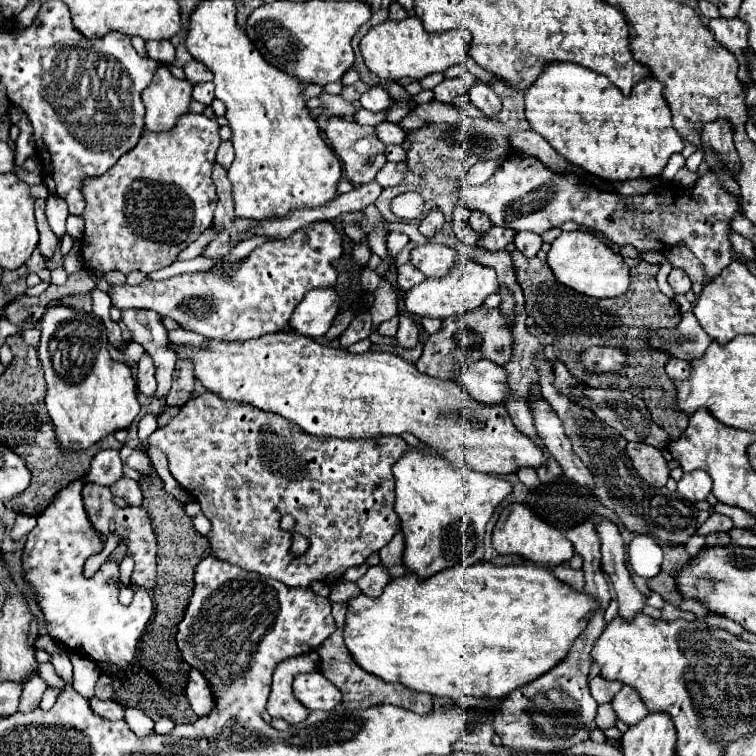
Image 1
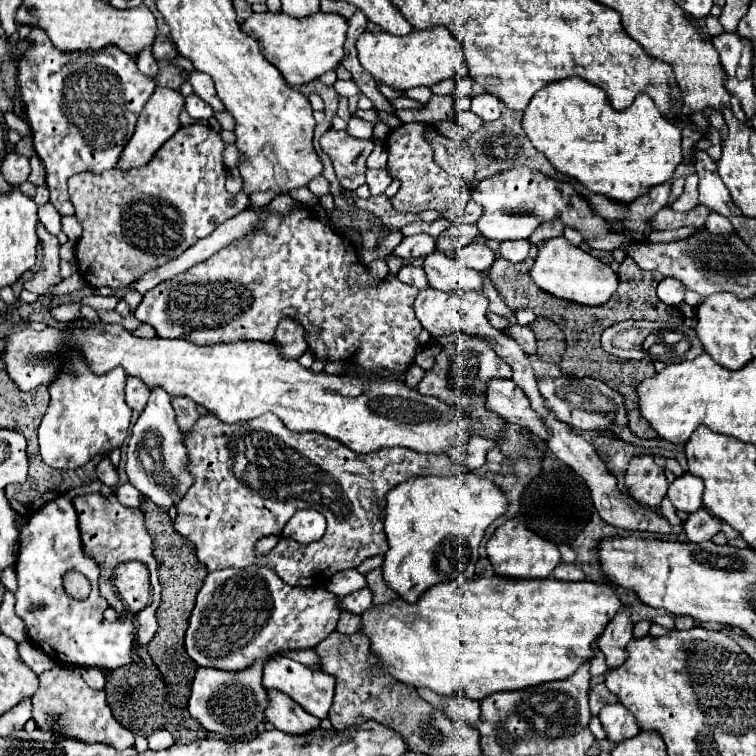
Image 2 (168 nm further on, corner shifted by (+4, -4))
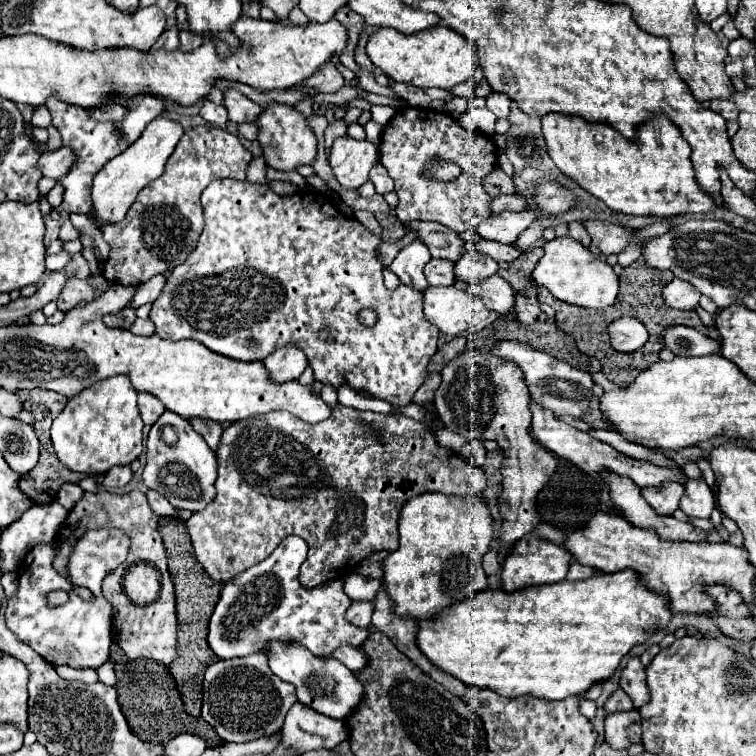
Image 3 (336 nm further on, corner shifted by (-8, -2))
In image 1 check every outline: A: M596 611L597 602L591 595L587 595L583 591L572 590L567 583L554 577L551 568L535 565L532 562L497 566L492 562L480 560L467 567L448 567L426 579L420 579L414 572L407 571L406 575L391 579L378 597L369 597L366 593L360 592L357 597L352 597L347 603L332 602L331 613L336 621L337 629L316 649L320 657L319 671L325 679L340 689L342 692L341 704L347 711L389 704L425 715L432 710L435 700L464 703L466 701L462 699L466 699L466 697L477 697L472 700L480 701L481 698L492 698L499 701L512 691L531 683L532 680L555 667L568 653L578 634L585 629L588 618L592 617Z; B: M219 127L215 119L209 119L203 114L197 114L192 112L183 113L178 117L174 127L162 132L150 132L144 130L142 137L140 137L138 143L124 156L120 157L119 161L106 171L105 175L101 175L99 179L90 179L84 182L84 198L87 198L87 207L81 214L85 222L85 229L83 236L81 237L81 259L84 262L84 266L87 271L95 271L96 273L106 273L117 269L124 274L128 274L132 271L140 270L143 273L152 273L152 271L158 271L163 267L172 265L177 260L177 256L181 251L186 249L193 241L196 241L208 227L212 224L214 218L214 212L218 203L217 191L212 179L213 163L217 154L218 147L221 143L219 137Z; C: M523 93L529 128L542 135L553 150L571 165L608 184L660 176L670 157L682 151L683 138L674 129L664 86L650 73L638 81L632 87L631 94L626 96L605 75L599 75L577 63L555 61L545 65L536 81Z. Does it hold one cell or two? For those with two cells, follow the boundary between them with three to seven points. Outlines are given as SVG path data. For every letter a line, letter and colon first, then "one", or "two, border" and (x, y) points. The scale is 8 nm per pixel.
A: two, border (347, 603), (342, 640), (348, 657), (361, 669), (383, 680), (399, 682), (435, 699)
B: one
C: one

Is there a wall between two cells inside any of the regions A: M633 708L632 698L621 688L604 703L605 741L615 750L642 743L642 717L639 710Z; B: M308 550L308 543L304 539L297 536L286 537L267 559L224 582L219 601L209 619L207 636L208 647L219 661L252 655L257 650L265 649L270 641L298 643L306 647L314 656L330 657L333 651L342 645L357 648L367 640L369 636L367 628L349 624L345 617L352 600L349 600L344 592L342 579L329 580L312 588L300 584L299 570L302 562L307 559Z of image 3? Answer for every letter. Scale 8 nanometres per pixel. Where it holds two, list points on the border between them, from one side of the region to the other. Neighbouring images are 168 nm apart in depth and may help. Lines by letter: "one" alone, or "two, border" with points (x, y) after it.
A: two, border (632, 709), (629, 708), (626, 711), (604, 714)
B: one

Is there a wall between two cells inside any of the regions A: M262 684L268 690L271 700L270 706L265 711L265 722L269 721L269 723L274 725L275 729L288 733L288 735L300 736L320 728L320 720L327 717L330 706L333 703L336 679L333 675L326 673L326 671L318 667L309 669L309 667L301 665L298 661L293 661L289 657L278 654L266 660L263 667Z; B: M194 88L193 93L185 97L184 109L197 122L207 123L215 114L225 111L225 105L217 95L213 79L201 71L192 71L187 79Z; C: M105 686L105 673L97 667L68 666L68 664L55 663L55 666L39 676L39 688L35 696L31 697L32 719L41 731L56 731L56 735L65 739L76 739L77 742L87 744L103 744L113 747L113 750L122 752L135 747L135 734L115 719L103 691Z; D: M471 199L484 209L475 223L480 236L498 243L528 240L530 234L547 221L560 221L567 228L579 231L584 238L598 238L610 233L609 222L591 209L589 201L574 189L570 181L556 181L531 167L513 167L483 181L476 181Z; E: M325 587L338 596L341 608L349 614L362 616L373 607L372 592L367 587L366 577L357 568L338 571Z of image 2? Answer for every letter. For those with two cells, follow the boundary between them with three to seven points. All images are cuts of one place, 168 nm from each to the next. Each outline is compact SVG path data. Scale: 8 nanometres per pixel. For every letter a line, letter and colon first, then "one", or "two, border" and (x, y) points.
A: two, border (268, 690), (275, 689), (284, 692), (308, 713), (321, 719)
B: two, border (194, 94), (199, 96), (215, 113)
C: two, border (81, 668), (81, 678), (92, 688), (102, 690)
D: one
E: two, border (366, 586), (347, 594), (340, 600)

